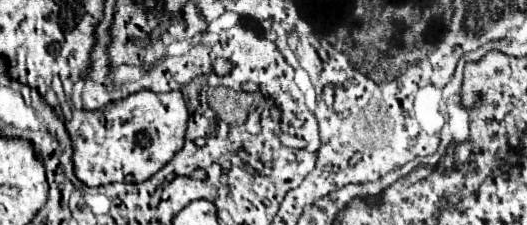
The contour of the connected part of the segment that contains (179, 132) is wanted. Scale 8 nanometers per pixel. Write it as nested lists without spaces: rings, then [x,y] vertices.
[[[149,90],[127,96],[125,100],[113,102],[101,112],[75,110],[71,106],[71,118],[63,120],[73,144],[73,166],[75,176],[87,186],[101,186],[109,182],[145,182],[157,174],[173,156],[183,148],[189,112],[181,92],[155,94]]]

